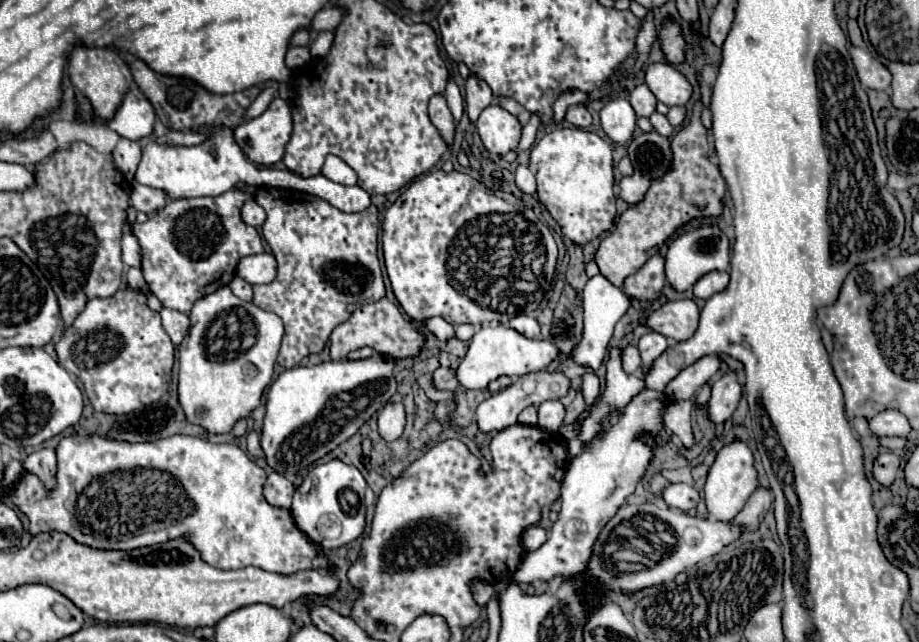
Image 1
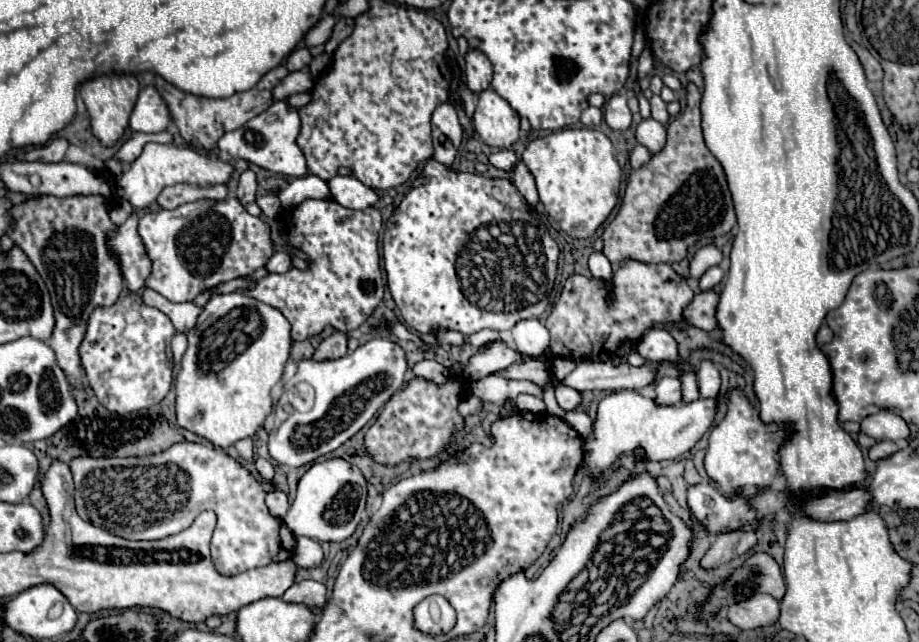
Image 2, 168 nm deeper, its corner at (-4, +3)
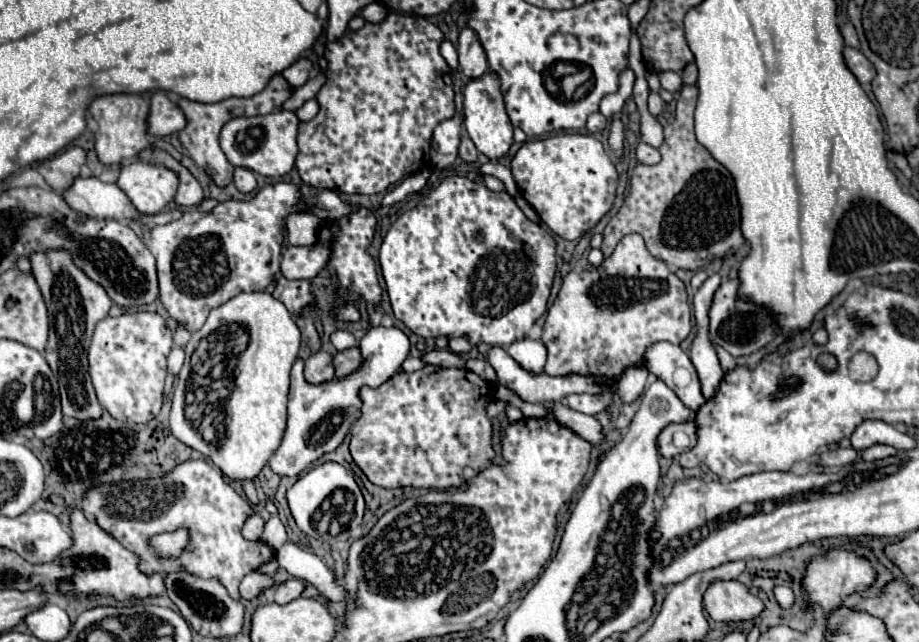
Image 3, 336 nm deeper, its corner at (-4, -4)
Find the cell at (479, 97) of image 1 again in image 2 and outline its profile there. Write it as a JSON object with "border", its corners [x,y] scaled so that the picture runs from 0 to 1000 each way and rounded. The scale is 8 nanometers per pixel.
{"border":[[[513,78],[506,87],[506,97],[508,97],[508,103],[506,103],[508,137],[519,150],[534,134],[534,121],[536,121],[534,97],[530,97],[530,87],[521,84],[521,78]]]}

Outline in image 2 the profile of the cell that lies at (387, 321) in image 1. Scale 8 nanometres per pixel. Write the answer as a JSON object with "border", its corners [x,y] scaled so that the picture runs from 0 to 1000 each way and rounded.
{"border":[[[362,517],[358,526],[354,526],[347,542],[343,545],[343,561],[362,561],[378,551],[378,530],[380,523],[375,517]]]}

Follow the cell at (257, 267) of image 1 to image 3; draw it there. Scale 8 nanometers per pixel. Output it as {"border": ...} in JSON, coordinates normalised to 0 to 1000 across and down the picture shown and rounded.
{"border":[[[343,379],[338,385],[312,385],[307,394],[305,422],[312,435],[341,435],[360,403],[360,379]]]}

